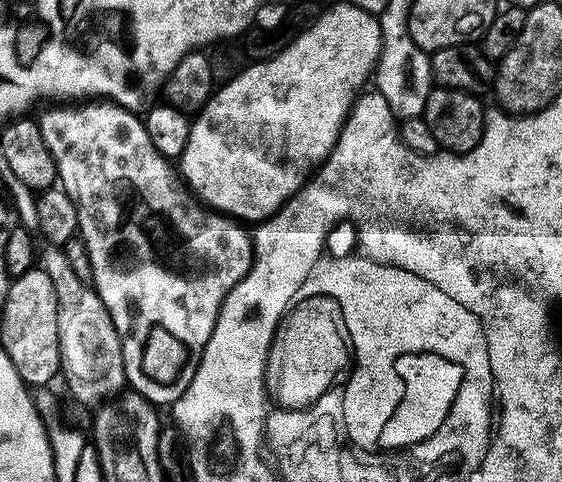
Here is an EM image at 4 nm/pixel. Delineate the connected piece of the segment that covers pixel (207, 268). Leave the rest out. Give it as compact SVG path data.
M85 103L80 107L49 107L46 109L49 110L39 117L41 134L57 164L60 188L64 189L65 194L77 204L79 236L87 247L93 268L91 284L97 290L99 299L103 299L103 307L107 307L107 311L111 315L111 323L115 323L115 331L119 331L126 382L131 386L132 392L142 393L153 406L172 406L174 401L181 398L183 391L187 391L187 387L199 367L201 353L207 347L207 339L211 339L211 331L215 327L225 296L253 268L255 244L252 236L247 232L244 224L238 223L226 214L218 213L216 209L209 208L190 192L184 180L179 176L178 170L174 166L173 169L169 166L172 165L170 158L155 151L155 143L151 143L151 135L147 135L144 120L136 112L112 103Z

